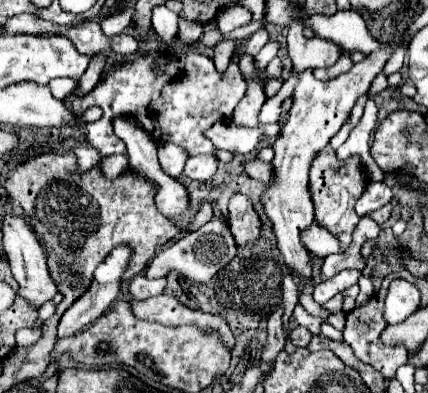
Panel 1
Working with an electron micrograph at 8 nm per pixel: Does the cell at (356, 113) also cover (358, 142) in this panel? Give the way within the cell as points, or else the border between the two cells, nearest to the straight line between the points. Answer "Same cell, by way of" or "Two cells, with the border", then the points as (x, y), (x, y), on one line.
Two cells, with the border (336, 148), (340, 147), (348, 139), (352, 128), (360, 122), (360, 118), (364, 114), (364, 106), (366, 106), (366, 102), (369, 99)

